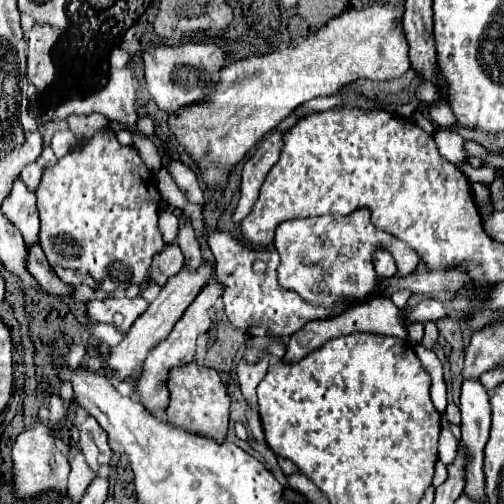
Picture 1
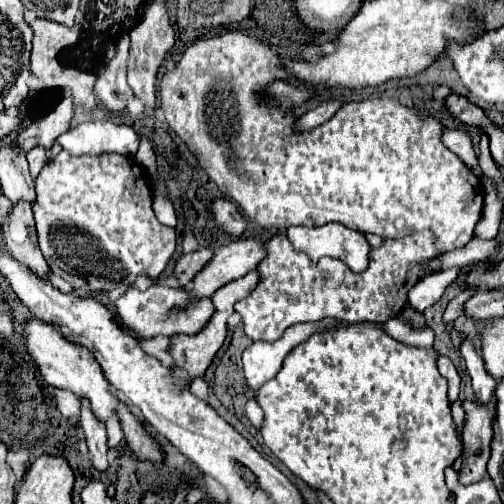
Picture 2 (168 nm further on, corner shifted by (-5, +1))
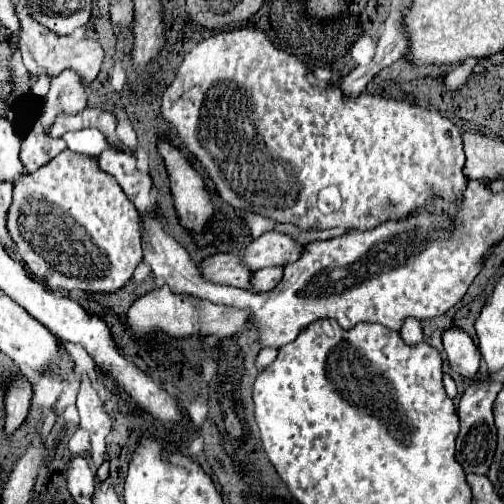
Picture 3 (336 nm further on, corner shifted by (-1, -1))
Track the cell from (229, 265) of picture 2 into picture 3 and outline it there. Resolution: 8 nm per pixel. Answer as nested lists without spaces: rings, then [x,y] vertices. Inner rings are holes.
[[[272,230],[246,246],[242,262],[254,272],[266,266],[284,266],[288,262],[296,262],[298,256],[302,256],[302,248],[306,248],[306,244],[296,242],[284,232]]]

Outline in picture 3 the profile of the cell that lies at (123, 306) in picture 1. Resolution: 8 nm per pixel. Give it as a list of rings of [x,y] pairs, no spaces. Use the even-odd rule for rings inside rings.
[[[162,286],[160,290],[140,296],[132,304],[132,308],[128,310],[128,324],[134,328],[138,336],[144,336],[146,332],[160,328],[162,332],[168,332],[170,336],[176,336],[176,338],[186,338],[192,332],[200,332],[204,336],[212,334],[218,338],[230,338],[230,336],[238,336],[240,332],[248,328],[250,312],[234,308],[234,306],[218,306],[188,294],[174,294],[170,292],[170,288]]]

